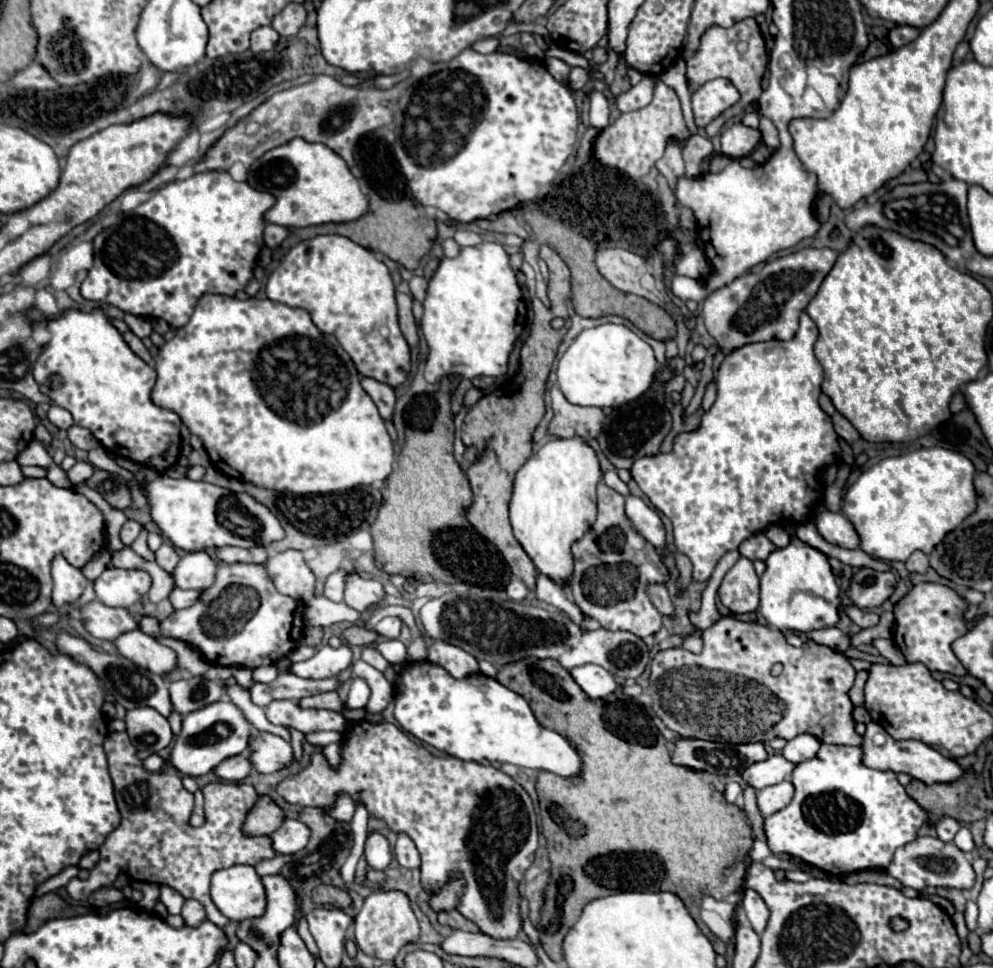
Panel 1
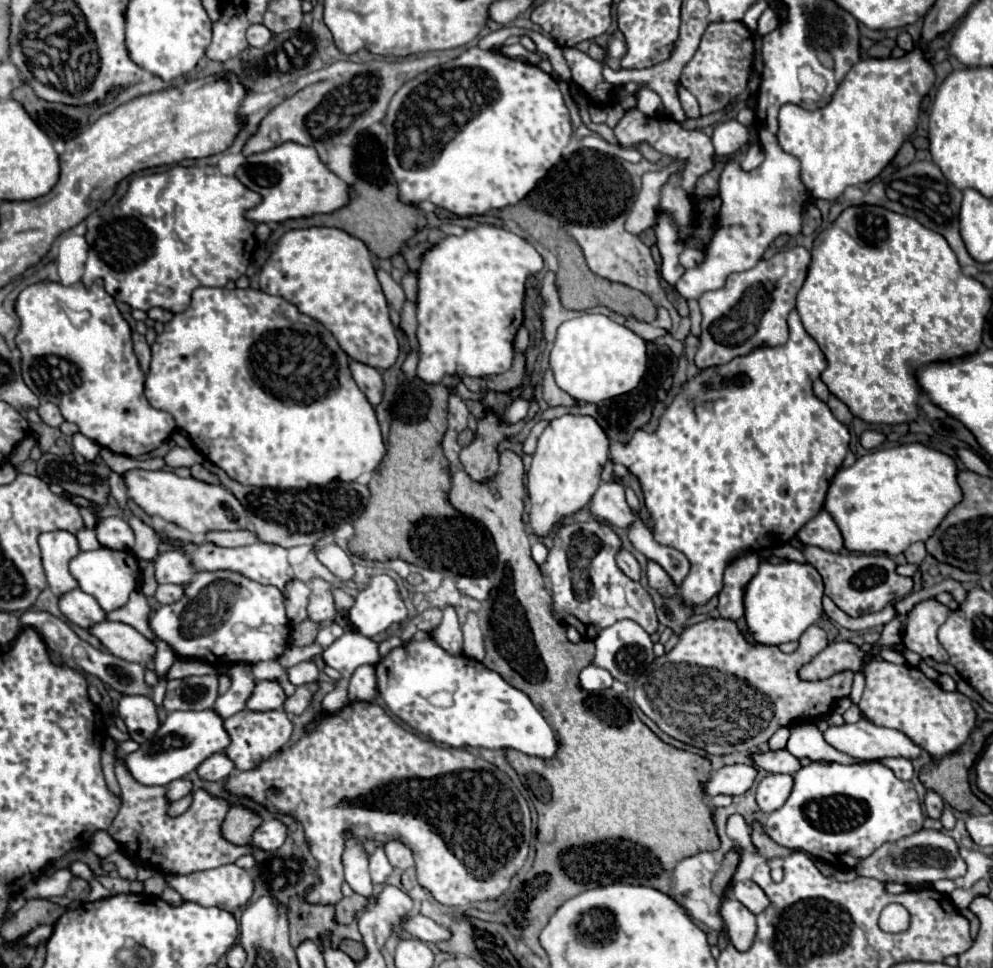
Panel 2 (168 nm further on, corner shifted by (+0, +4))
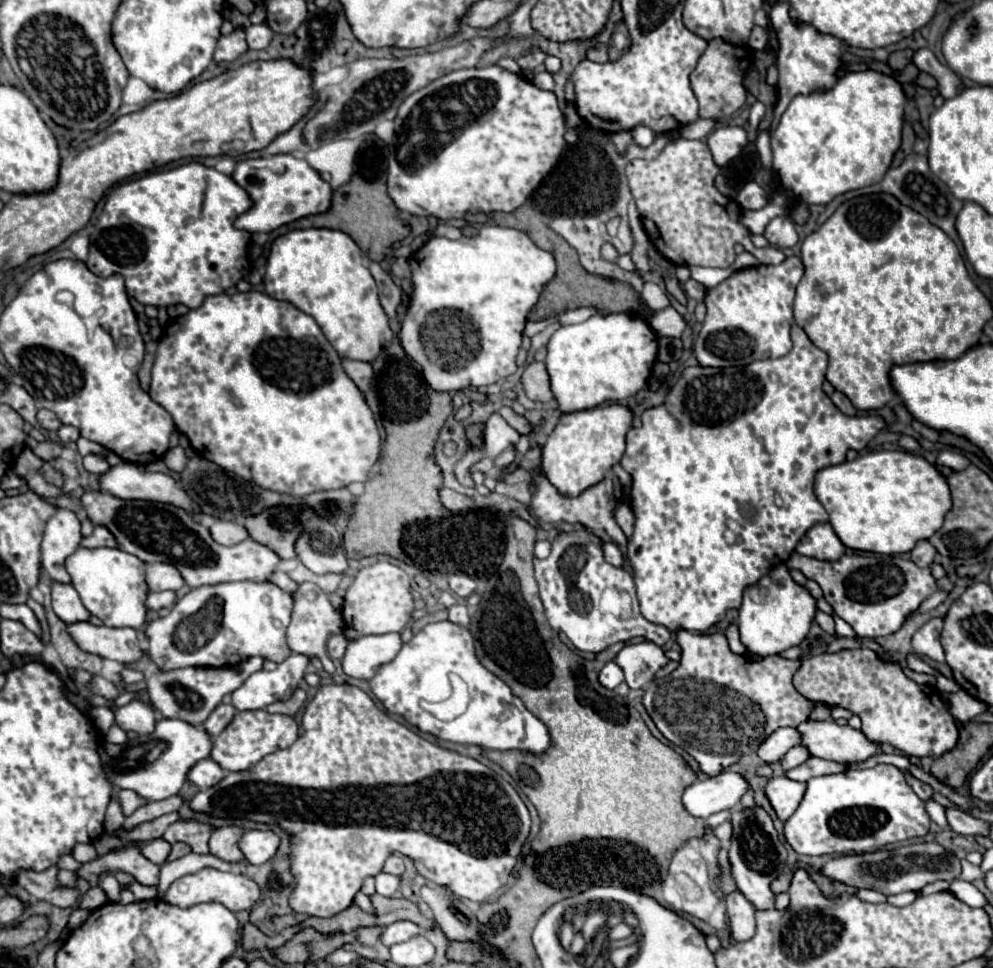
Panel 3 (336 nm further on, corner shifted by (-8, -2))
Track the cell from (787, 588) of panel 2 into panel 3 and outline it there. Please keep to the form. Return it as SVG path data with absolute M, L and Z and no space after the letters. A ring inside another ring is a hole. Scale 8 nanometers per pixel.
M779 564L779 568L771 568L759 584L753 584L743 594L743 604L739 608L739 632L741 642L745 648L757 656L771 656L781 654L783 650L797 646L805 640L805 636L811 630L811 624L815 620L817 612L817 600L811 596L811 592L797 584L789 568L785 564Z

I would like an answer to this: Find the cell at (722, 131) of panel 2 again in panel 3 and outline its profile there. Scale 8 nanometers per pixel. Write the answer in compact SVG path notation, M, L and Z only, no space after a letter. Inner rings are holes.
M723 126L717 128L713 134L709 134L707 144L713 152L713 158L719 166L725 166L733 158L741 154L741 150L747 146L747 132L739 126Z

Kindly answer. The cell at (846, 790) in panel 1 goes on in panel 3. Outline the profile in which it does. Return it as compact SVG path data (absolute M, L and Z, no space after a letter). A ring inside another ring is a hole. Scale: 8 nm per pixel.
M889 764L817 776L807 782L805 796L793 816L785 822L783 834L797 854L807 856L875 852L887 844L925 836L931 818L923 804L925 802L911 792L903 772Z

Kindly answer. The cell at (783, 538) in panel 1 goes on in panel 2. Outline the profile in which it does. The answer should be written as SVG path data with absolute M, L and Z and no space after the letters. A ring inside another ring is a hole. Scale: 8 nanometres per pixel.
M923 444L875 450L833 476L823 508L839 526L847 550L899 556L911 542L925 542L947 510L963 498L955 474L953 458Z

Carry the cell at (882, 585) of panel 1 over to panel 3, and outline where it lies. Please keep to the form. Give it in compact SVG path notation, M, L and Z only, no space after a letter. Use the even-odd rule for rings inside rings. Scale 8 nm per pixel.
M793 552L785 562L789 568L801 570L807 578L813 578L823 588L825 600L835 608L835 612L851 624L857 636L875 638L887 636L901 628L905 618L937 590L935 578L929 568L919 568L915 562L901 556L885 554L851 554L841 556L835 562L815 560L809 556L799 556Z

